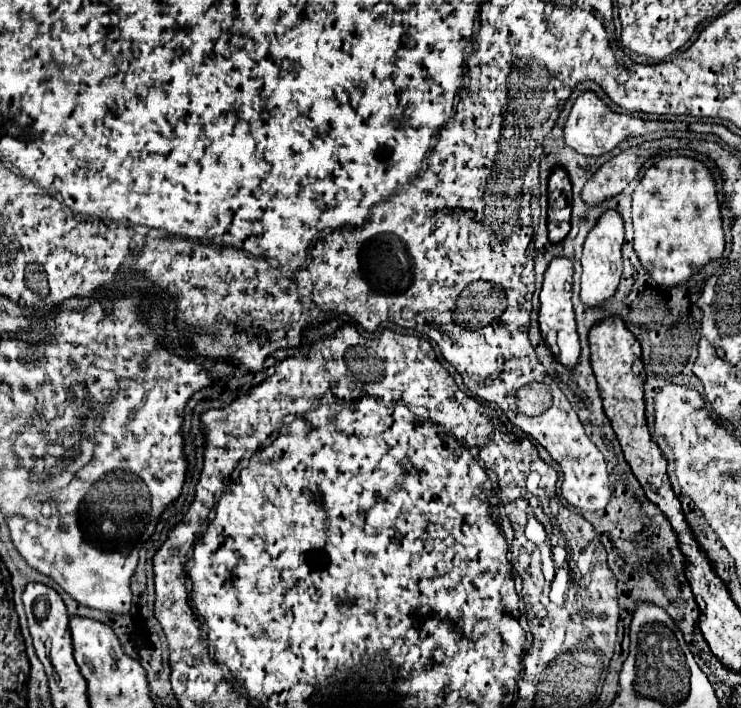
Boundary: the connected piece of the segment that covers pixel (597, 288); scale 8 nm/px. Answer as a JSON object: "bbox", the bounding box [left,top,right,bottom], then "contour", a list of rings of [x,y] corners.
{"bbox":[581,209,623,305],"contour":[[[611,209],[605,211],[599,221],[595,223],[595,227],[589,231],[585,245],[583,245],[583,257],[581,257],[581,265],[583,265],[583,273],[581,273],[581,301],[585,305],[601,305],[605,299],[609,299],[621,279],[621,245],[623,245],[623,219],[619,215],[619,211]]]}

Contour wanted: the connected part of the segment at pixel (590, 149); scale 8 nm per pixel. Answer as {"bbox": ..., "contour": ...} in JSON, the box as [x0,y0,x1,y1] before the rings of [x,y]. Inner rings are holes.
{"bbox":[563,91,665,155],"contour":[[[581,91],[581,95],[575,99],[575,103],[571,107],[571,113],[567,117],[563,131],[565,131],[565,143],[569,147],[573,147],[575,151],[581,151],[583,155],[603,155],[603,153],[609,153],[611,149],[615,149],[627,137],[645,135],[645,133],[651,133],[651,131],[657,131],[663,127],[665,127],[665,123],[661,123],[661,121],[643,121],[633,115],[615,113],[601,101],[601,97],[595,91]]]}

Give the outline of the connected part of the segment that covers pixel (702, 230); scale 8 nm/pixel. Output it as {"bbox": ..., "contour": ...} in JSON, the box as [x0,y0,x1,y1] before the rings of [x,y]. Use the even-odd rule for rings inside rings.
{"bbox":[633,155,725,285],"contour":[[[683,155],[663,157],[655,165],[651,165],[633,191],[633,229],[635,253],[659,285],[681,285],[707,261],[719,259],[725,249],[725,229],[721,203],[717,197],[717,183],[713,179],[711,169],[697,159]]]}

